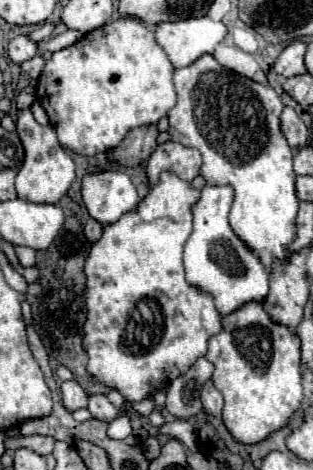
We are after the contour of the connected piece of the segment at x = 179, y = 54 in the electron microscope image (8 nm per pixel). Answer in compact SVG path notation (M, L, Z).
M200 16L158 24L156 42L166 50L174 68L186 68L204 54L214 54L214 48L226 38L226 34L228 28L224 22Z

